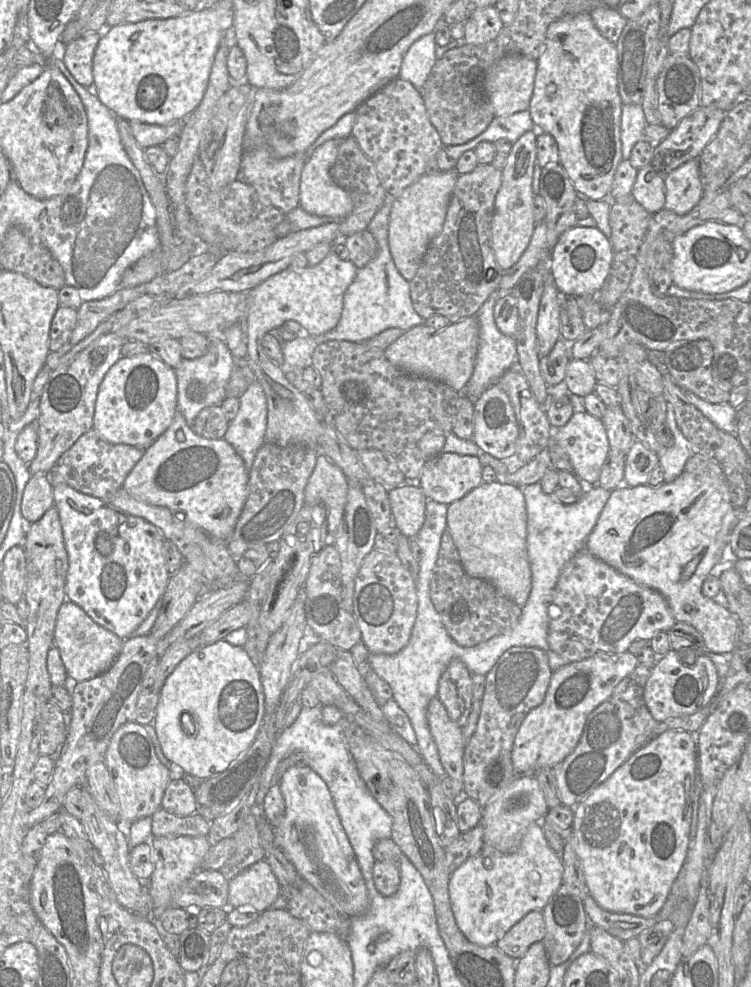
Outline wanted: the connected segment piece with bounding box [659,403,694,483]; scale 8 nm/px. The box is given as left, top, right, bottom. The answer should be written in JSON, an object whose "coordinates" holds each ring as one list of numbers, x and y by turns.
{"coordinates":[[668,403,667,423,674,438,672,447,666,448,660,455,659,465,664,471,664,483,673,482,684,472,687,460,694,455,691,444,680,430,675,416,675,410]]}

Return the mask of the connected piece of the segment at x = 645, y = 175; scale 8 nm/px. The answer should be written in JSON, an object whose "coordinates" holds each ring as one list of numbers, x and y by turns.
{"coordinates":[[651,164,646,165,638,170,631,194,653,216,665,209,665,177,655,171]]}

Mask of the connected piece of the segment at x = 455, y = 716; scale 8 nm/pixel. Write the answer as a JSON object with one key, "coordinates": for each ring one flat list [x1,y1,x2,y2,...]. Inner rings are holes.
{"coordinates":[[458,658,451,660,438,682,438,698,449,718,460,727,466,723,472,707,472,673]]}

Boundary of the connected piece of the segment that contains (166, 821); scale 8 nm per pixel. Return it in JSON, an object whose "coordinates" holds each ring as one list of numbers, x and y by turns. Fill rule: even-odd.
{"coordinates":[[161,807,150,818,153,837,207,836,210,827,210,822,198,812,178,816]]}

